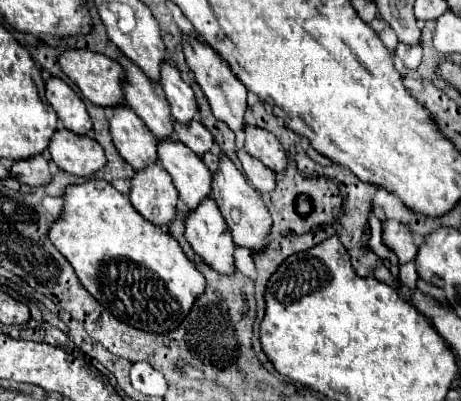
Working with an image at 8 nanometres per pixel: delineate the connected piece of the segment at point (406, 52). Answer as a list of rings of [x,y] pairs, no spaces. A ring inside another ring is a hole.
[[[422,41],[414,43],[414,45],[404,45],[404,43],[398,43],[396,51],[394,51],[408,69],[416,69],[420,59],[422,59]]]

